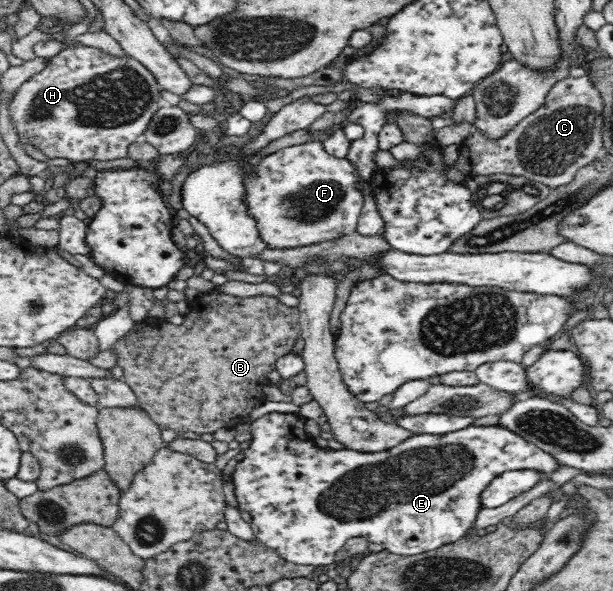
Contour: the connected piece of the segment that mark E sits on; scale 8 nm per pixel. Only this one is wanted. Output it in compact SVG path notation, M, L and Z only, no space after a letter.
M272 412L258 419L250 420L250 446L243 451L244 459L237 463L234 473L230 477L234 484L237 501L240 503L239 509L250 514L250 526L257 537L257 541L263 543L271 551L276 552L287 563L298 566L313 566L316 568L317 566L328 566L334 563L335 554L343 549L346 541L352 537L365 537L370 542L381 545L382 550L390 551L395 555L412 556L439 549L443 545L460 539L470 531L470 527L476 521L478 511L482 509L478 495L486 489L486 485L490 483L491 479L494 479L494 476L505 471L531 469L532 471L545 473L547 477L550 477L552 473L556 473L563 466L553 455L544 452L542 448L526 441L522 436L516 435L514 432L508 431L497 424L485 427L468 426L444 435L414 434L410 439L396 447L392 447L392 449L362 452L346 447L340 450L329 447L321 448L314 442L313 437L306 432L306 425L304 424L306 420L306 417L296 414L296 412Z

